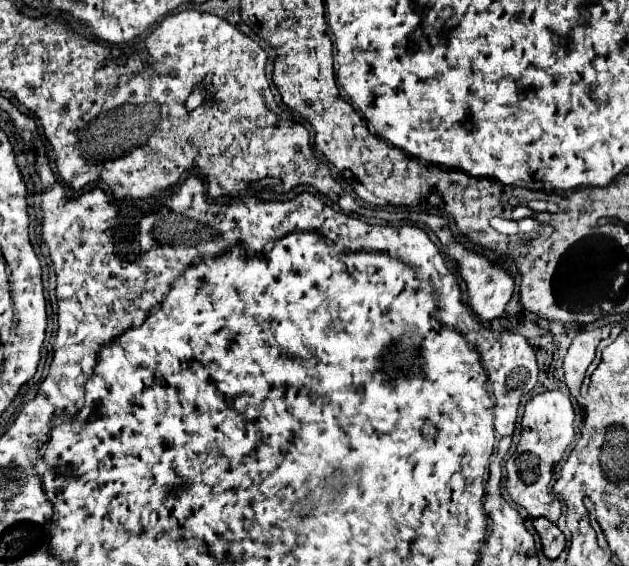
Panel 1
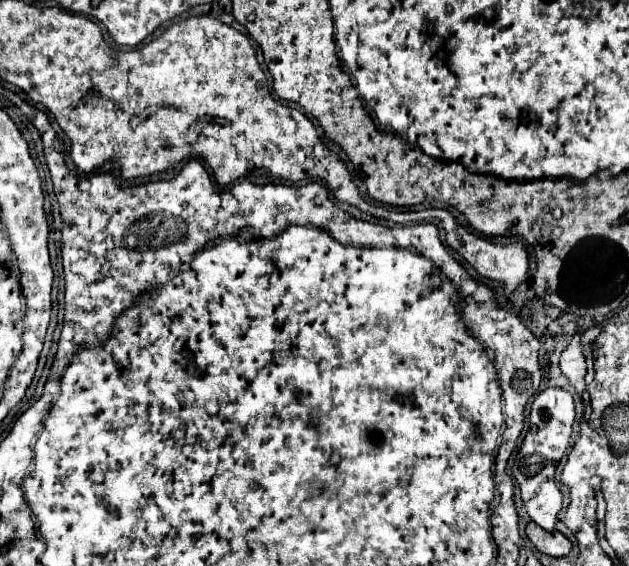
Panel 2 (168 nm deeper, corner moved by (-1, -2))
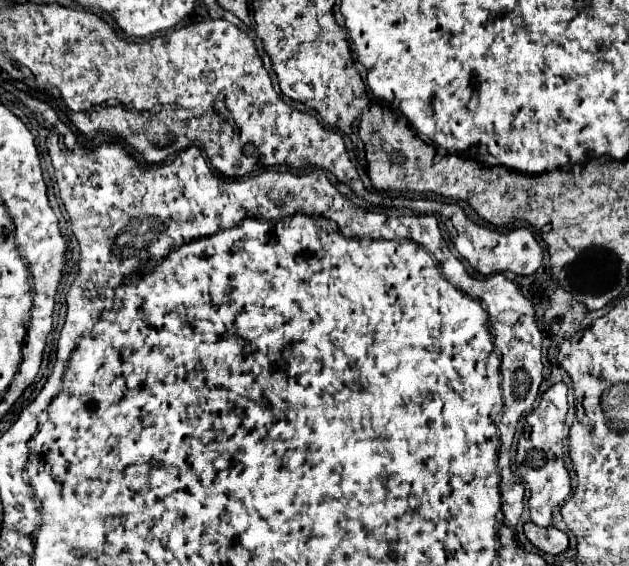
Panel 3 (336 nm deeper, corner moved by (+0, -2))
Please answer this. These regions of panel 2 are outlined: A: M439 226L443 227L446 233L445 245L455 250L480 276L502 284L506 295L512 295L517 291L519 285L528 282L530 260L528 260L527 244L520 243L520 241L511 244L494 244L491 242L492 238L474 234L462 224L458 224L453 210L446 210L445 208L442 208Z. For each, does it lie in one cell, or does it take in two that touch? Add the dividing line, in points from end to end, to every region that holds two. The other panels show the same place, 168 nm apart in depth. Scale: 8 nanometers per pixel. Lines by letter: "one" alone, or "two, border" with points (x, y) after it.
A: one

